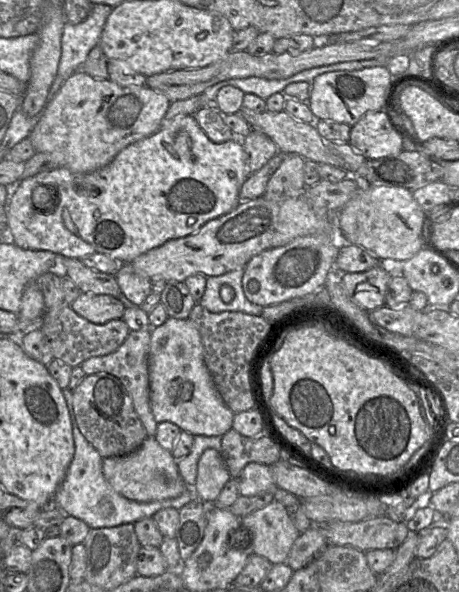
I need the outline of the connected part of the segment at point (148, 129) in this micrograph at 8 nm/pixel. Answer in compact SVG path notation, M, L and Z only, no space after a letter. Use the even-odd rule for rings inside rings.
M79 70L48 101L28 137L36 153L62 155L62 167L73 173L89 173L108 165L126 146L155 133L170 104L163 93L146 85L122 87Z

